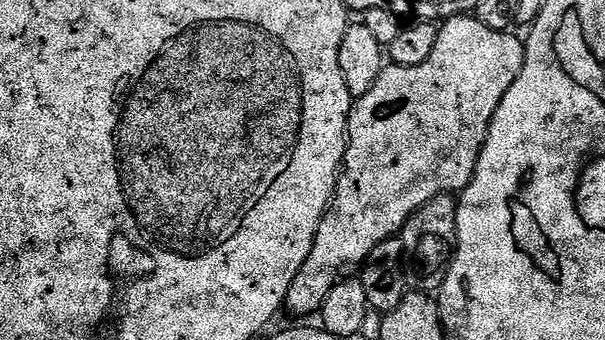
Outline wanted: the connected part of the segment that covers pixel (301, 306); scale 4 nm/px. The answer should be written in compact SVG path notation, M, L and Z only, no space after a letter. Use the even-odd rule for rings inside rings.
M457 16L449 18L438 29L438 44L434 44L434 52L430 52L430 60L426 64L417 66L385 65L384 71L374 80L374 88L366 92L366 96L355 99L352 103L352 111L348 117L348 151L344 154L344 164L340 168L340 177L336 179L336 191L332 197L332 203L324 214L322 224L318 224L318 236L314 236L314 248L310 248L310 256L306 256L306 264L302 264L302 272L294 276L294 284L290 284L290 292L286 296L284 305L287 313L319 315L320 306L330 296L330 288L338 284L344 278L351 278L363 266L366 256L378 248L387 238L395 238L403 231L404 226L430 200L434 200L440 194L459 195L470 184L470 180L476 171L476 165L480 159L482 148L486 144L486 136L490 124L494 120L494 112L498 112L498 104L502 104L502 96L510 92L510 84L518 80L518 72L522 72L524 63L524 42L515 38L515 33L507 30L495 30L486 28L475 16Z

